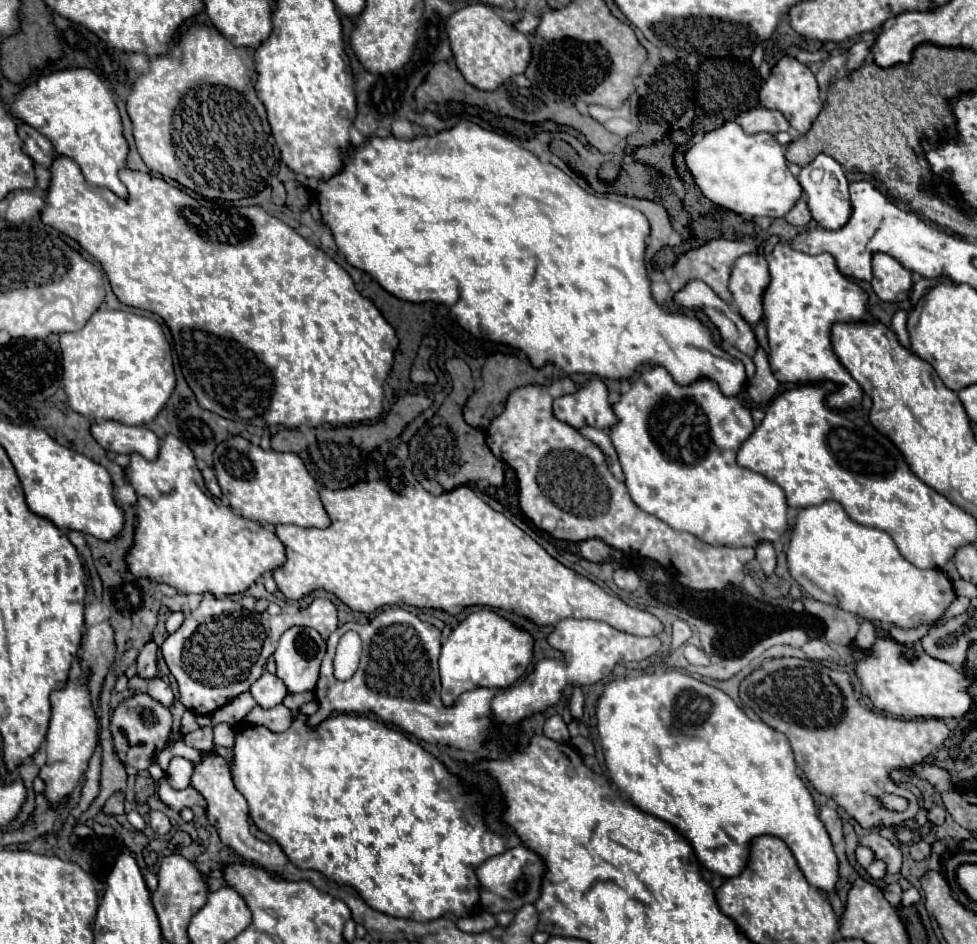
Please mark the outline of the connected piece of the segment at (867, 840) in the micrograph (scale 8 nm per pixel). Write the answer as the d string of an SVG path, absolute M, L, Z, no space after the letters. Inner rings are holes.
M870 833L866 837L862 837L860 841L862 845L868 845L874 853L876 859L884 859L888 865L888 873L898 873L902 867L902 849L900 843L892 843L884 837L880 837L878 833Z

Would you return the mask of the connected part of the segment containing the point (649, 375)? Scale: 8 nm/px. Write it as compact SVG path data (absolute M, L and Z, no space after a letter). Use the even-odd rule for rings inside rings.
M648 367L630 391L614 405L614 413L620 421L610 429L610 439L618 451L628 493L640 509L656 515L672 529L692 533L710 545L758 547L762 541L778 541L788 529L784 491L766 477L742 469L736 463L736 453L742 441L746 441L756 429L750 411L736 397L722 395L714 381L700 379L682 387L672 381L664 367Z

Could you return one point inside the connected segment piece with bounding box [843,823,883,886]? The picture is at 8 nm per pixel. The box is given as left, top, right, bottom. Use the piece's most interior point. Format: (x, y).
(851, 838)

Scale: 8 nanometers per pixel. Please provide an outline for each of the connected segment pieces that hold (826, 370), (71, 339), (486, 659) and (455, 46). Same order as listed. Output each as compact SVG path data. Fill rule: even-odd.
M778 243L774 251L766 257L770 267L770 285L764 293L764 317L766 317L766 331L770 341L770 367L774 377L780 383L794 383L794 385L806 385L806 383L834 383L836 391L826 397L826 403L830 409L846 411L856 407L862 401L862 387L852 379L852 375L846 371L846 367L838 361L832 341L830 341L830 329L834 323L860 323L868 317L868 293L850 277L842 275L836 267L836 259L828 253L822 255L806 255L802 251L792 249L788 243Z
M98 309L78 333L60 335L62 349L62 387L68 395L72 411L94 421L118 421L124 425L142 425L156 419L164 403L170 399L176 387L176 373L172 365L170 343L158 321L128 311Z
M490 609L470 613L446 639L438 659L442 681L442 703L452 707L458 695L476 687L510 687L532 661L532 637L530 633L514 627L508 619L496 615Z
M474 3L456 11L448 19L446 29L458 69L470 85L482 91L494 91L512 75L522 75L528 67L528 59L532 59L528 37L522 35L514 25L504 23L490 5Z

